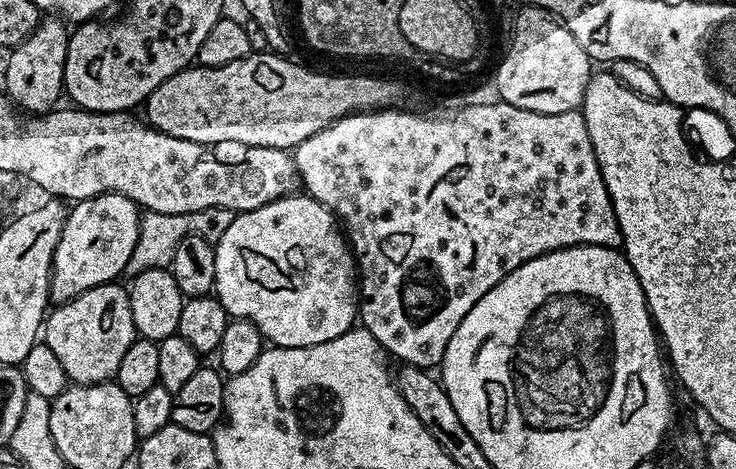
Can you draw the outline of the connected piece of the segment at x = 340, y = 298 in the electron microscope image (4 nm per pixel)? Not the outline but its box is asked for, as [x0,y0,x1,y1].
[214,194,358,348]

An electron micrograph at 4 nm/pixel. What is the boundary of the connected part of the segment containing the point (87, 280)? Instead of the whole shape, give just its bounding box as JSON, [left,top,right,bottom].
[51,192,142,302]

